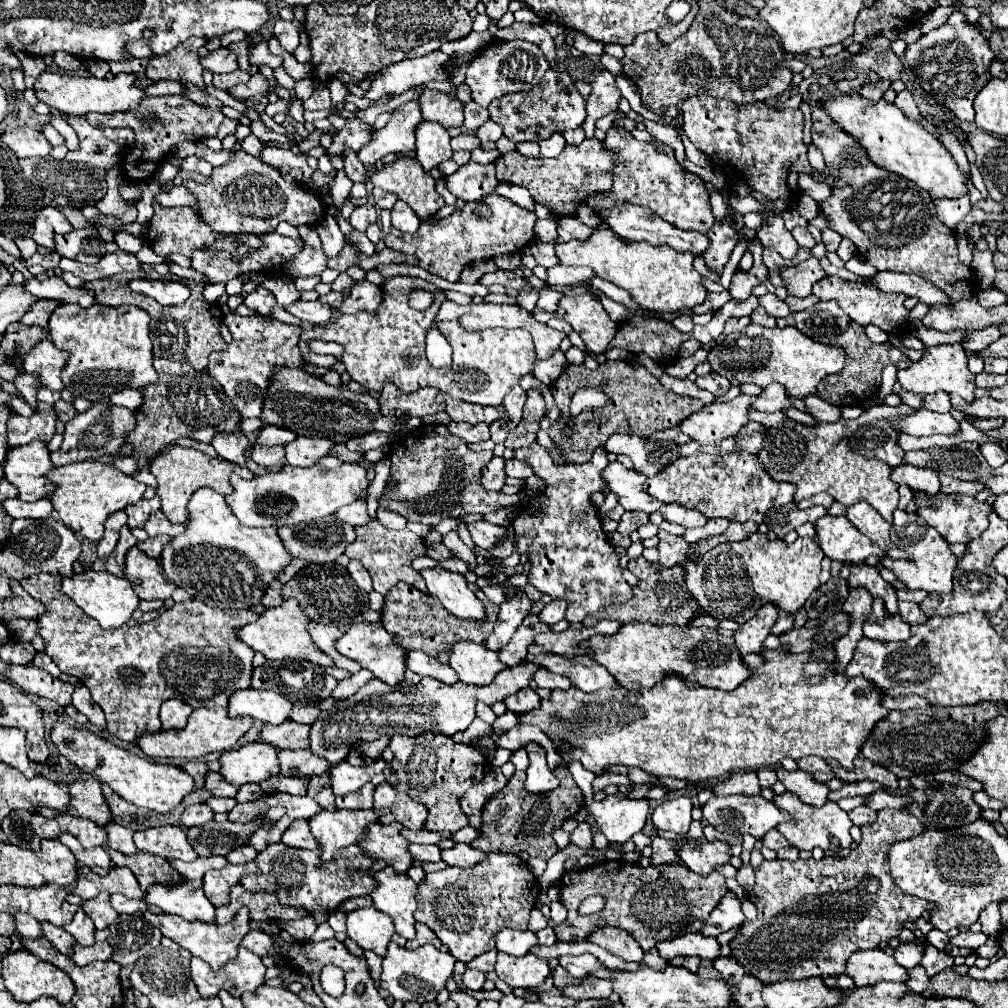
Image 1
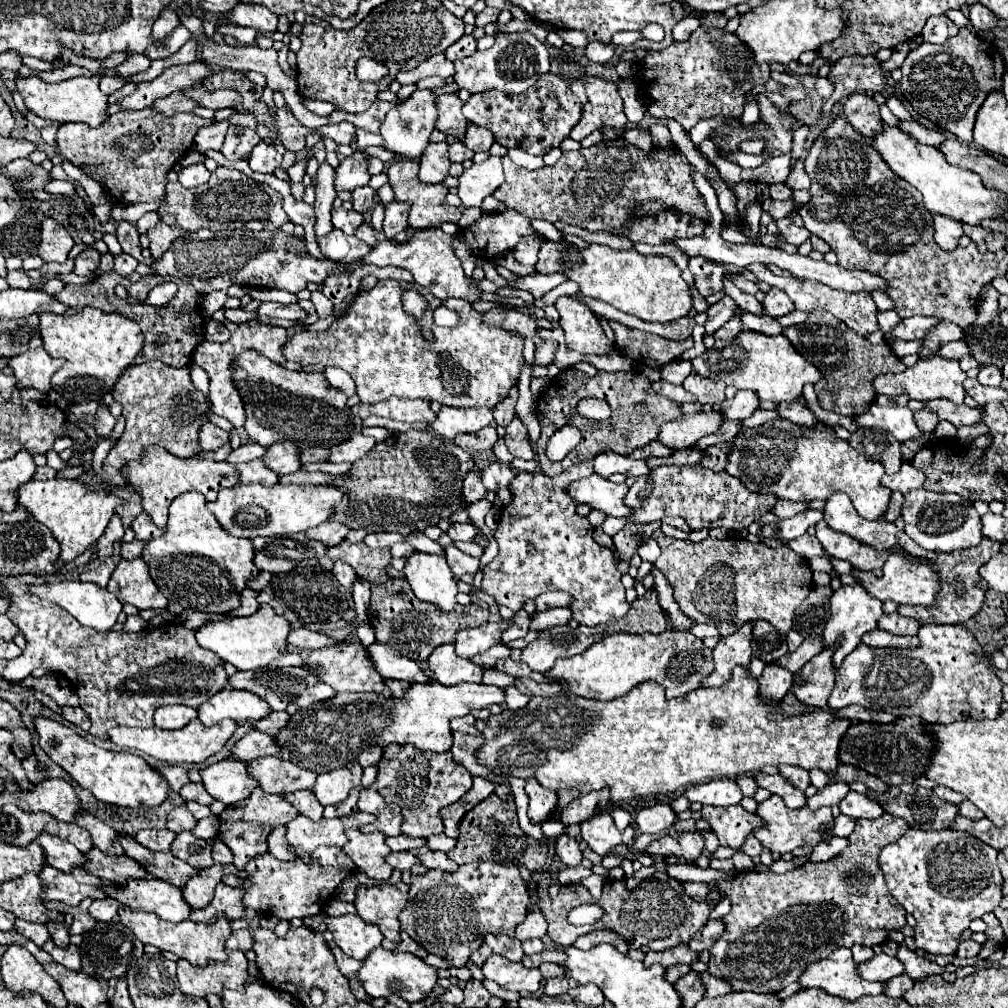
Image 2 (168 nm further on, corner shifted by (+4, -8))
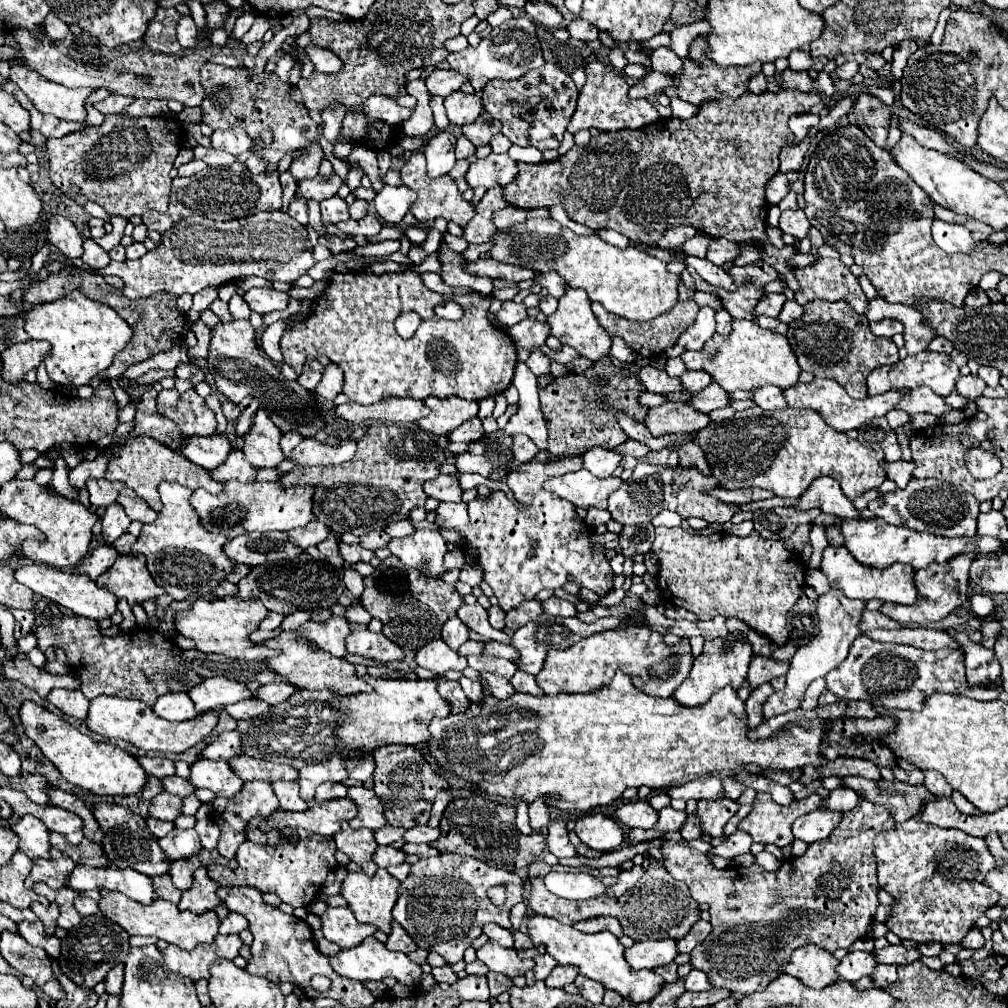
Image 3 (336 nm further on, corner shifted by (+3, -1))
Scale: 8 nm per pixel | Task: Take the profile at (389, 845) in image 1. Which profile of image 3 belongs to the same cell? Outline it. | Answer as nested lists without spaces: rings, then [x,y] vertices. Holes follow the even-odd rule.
[[[344,825],[332,839],[334,839],[338,851],[346,853],[350,857],[350,861],[360,865],[360,869],[366,875],[376,873],[378,867],[372,861],[372,853],[378,847],[378,843],[374,841],[374,831],[370,831],[370,829],[352,829],[350,825]]]

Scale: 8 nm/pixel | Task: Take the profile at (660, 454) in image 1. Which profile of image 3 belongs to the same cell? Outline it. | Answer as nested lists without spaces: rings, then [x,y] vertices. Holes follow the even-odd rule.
[[[590,449],[582,455],[584,459],[584,467],[594,473],[596,477],[612,477],[612,473],[618,469],[620,465],[620,455],[608,449]]]

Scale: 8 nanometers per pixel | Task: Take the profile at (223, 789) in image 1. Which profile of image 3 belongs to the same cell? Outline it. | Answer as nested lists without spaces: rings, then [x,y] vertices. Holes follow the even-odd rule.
[[[178,775],[164,777],[164,779],[160,779],[160,781],[162,781],[162,787],[164,787],[166,791],[176,793],[176,795],[180,795],[180,797],[188,797],[188,795],[192,795],[192,793],[196,791],[186,779],[182,779],[182,777],[178,777]]]

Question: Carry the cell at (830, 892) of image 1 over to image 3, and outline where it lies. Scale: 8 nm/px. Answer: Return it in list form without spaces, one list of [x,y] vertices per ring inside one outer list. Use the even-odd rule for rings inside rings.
[[[860,801],[858,807],[852,811],[842,813],[840,823],[834,827],[834,831],[808,847],[806,855],[802,857],[788,857],[782,861],[782,867],[774,873],[762,869],[758,863],[752,863],[750,867],[730,865],[726,869],[716,869],[710,865],[708,857],[690,845],[686,841],[664,841],[660,851],[664,857],[666,871],[678,879],[684,881],[692,893],[692,897],[708,907],[710,913],[710,925],[712,933],[706,941],[696,945],[690,953],[690,965],[692,969],[700,969],[708,975],[708,981],[712,987],[722,987],[734,993],[754,993],[758,989],[764,989],[766,983],[774,981],[782,971],[782,965],[786,963],[786,957],[798,947],[798,945],[822,945],[826,951],[836,951],[840,947],[850,947],[856,939],[864,937],[868,933],[868,927],[876,915],[878,909],[878,879],[876,879],[876,861],[872,851],[874,835],[880,831],[886,831],[894,825],[894,819],[882,805],[874,805],[868,801]]]

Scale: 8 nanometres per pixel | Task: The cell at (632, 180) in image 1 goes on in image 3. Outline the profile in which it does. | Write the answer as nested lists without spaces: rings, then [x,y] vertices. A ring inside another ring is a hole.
[[[676,225],[676,227],[670,227],[664,235],[662,235],[662,239],[658,241],[658,245],[664,249],[680,249],[682,247],[682,243],[686,241],[686,239],[690,239],[690,237],[694,237],[696,235],[696,229],[694,227],[686,227],[686,225]]]

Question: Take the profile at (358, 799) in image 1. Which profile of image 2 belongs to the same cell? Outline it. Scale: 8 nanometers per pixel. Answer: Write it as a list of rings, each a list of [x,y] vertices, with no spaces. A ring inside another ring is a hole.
[[[353,788],[353,792],[349,792],[349,798],[339,802],[339,804],[333,804],[333,806],[327,806],[325,808],[325,818],[341,818],[341,816],[349,816],[353,812],[357,812],[357,800],[359,800],[359,788]]]

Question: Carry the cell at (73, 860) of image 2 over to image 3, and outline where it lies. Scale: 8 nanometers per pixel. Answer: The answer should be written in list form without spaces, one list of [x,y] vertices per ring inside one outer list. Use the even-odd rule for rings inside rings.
[[[24,815],[16,825],[12,825],[12,831],[20,837],[18,851],[26,853],[30,859],[48,857],[50,851],[48,829],[34,815]]]

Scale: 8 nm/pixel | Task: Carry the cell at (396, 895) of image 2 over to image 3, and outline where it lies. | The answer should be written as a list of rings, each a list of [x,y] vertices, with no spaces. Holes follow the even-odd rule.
[[[378,869],[374,877],[358,871],[346,875],[340,895],[348,901],[350,911],[360,923],[370,923],[384,933],[390,933],[398,885],[400,881],[394,879],[386,869]]]

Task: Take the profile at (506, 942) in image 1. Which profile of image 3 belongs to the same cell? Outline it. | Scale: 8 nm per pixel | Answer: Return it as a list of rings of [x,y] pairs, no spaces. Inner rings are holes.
[[[488,923],[488,925],[484,925],[482,933],[484,933],[484,935],[488,935],[488,939],[490,939],[490,941],[496,941],[496,943],[498,943],[498,945],[502,945],[502,947],[514,947],[512,933],[510,933],[508,929],[504,929],[504,927],[500,927],[500,925],[496,925],[496,923]]]

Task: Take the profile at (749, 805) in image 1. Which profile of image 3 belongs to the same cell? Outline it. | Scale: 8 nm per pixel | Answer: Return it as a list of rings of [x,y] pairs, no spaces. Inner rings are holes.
[[[718,799],[718,801],[698,801],[698,819],[700,829],[704,835],[722,837],[722,829],[732,815],[736,815],[738,803],[732,799]]]

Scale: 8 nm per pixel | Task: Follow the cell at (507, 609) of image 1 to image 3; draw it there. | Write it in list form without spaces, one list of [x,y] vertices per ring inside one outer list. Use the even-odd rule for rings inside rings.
[[[458,617],[448,619],[446,625],[442,627],[442,641],[456,651],[466,639],[468,639],[468,627]]]

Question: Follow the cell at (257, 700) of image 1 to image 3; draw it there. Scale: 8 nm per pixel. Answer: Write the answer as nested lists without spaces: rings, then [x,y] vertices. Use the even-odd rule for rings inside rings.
[[[228,677],[202,679],[198,685],[194,685],[188,691],[188,695],[200,713],[212,711],[212,709],[222,709],[224,705],[238,703],[244,699],[252,699],[252,693],[248,691],[248,687],[244,683],[232,681]]]

